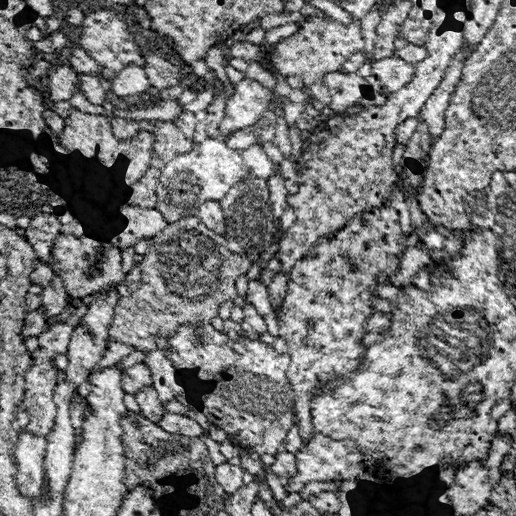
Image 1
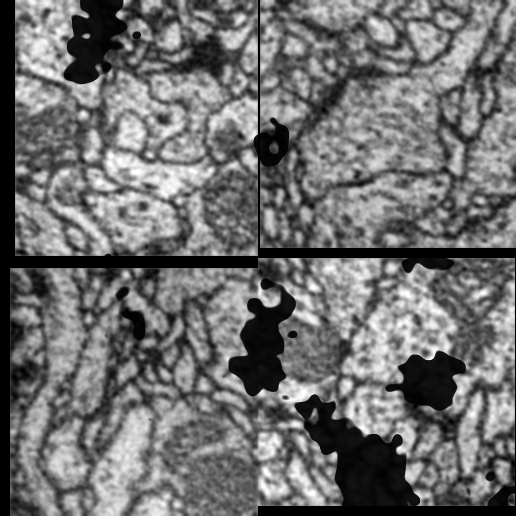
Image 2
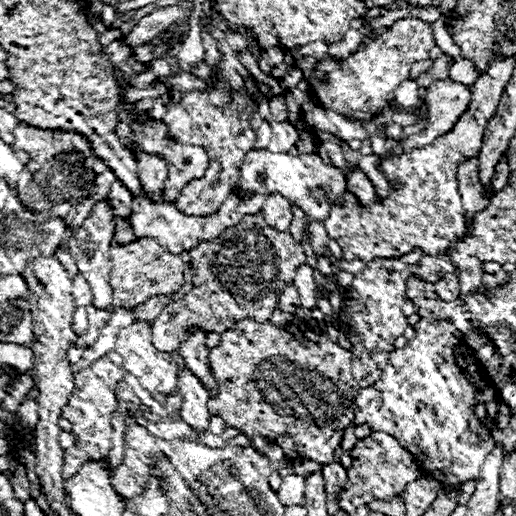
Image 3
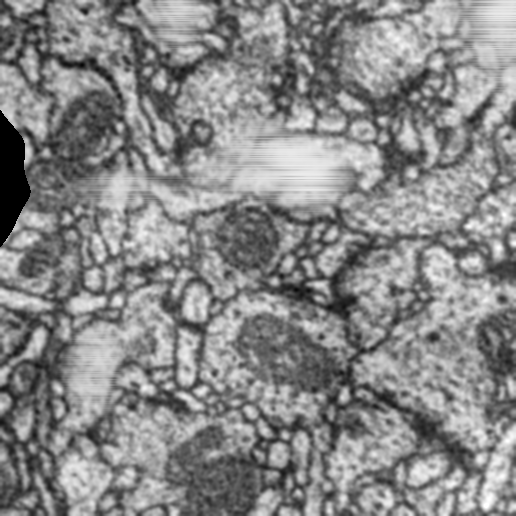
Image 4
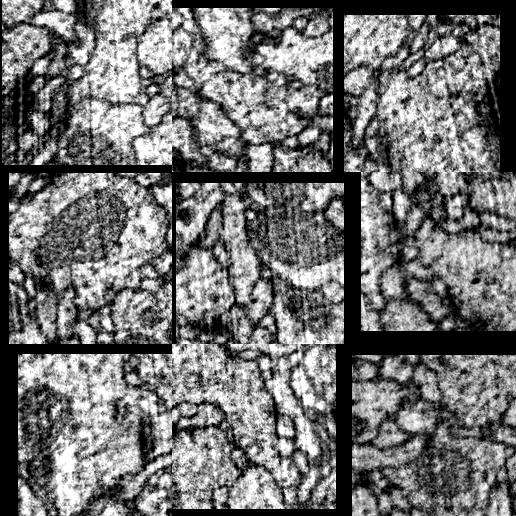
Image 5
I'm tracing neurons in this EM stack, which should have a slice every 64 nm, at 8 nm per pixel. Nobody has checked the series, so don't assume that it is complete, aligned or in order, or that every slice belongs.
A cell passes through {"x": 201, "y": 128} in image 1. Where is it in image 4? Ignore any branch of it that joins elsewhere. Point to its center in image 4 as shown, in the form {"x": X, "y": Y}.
{"x": 273, "y": 126}

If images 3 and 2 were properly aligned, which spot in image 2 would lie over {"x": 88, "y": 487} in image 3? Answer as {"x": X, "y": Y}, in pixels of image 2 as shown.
{"x": 65, "y": 447}

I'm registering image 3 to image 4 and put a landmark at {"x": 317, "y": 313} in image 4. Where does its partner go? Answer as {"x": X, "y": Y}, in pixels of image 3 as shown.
{"x": 329, "y": 345}

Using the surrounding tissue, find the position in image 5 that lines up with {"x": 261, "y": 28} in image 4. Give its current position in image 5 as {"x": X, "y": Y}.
{"x": 408, "y": 94}

